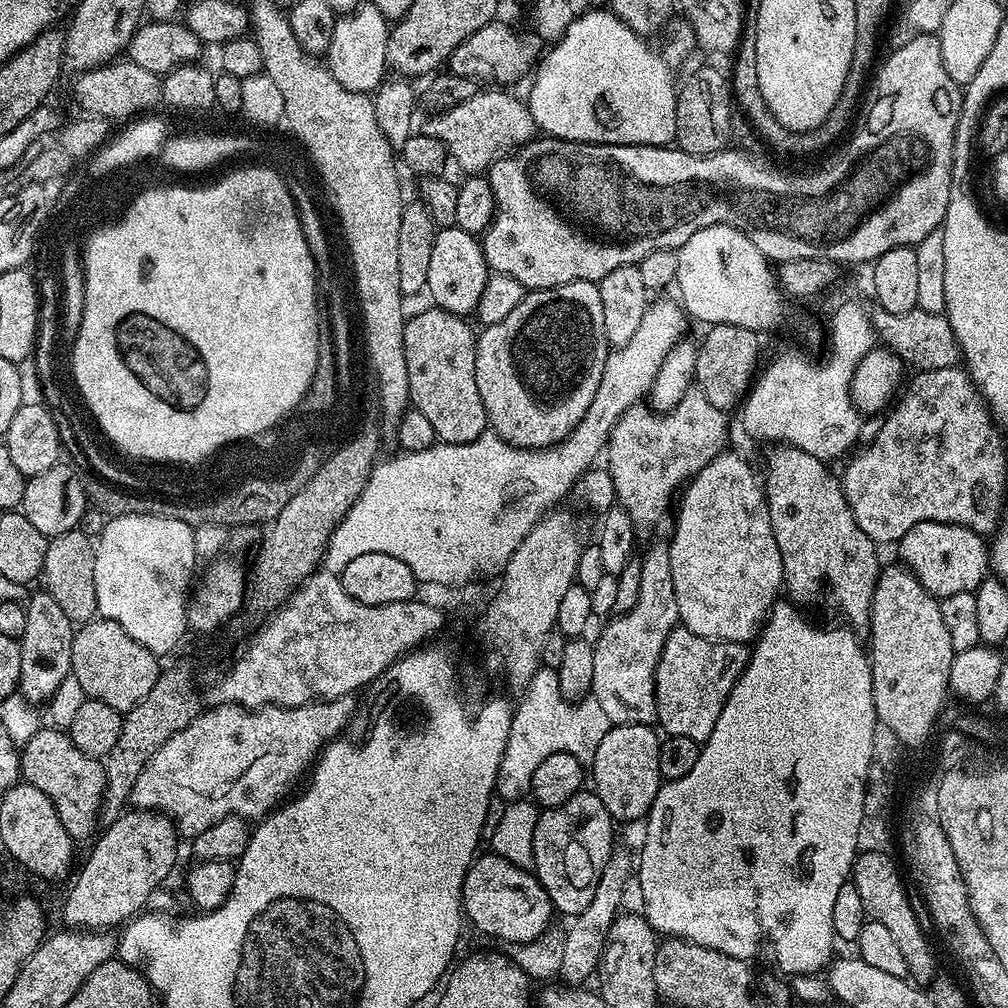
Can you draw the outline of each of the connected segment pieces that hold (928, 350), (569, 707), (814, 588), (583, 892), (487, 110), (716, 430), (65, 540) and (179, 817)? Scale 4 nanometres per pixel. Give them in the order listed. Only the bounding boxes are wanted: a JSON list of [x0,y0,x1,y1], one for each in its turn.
[[870,306,961,372],[495,666,610,802],[762,443,882,629],[534,790,614,918],[423,90,538,174],[606,390,729,532],[42,528,98,625],[131,696,358,838]]

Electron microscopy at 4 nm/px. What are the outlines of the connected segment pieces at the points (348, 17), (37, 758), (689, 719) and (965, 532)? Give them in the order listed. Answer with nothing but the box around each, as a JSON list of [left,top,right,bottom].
[[326,2,390,93],[19,726,106,842],[656,626,748,742],[898,522,990,598]]

